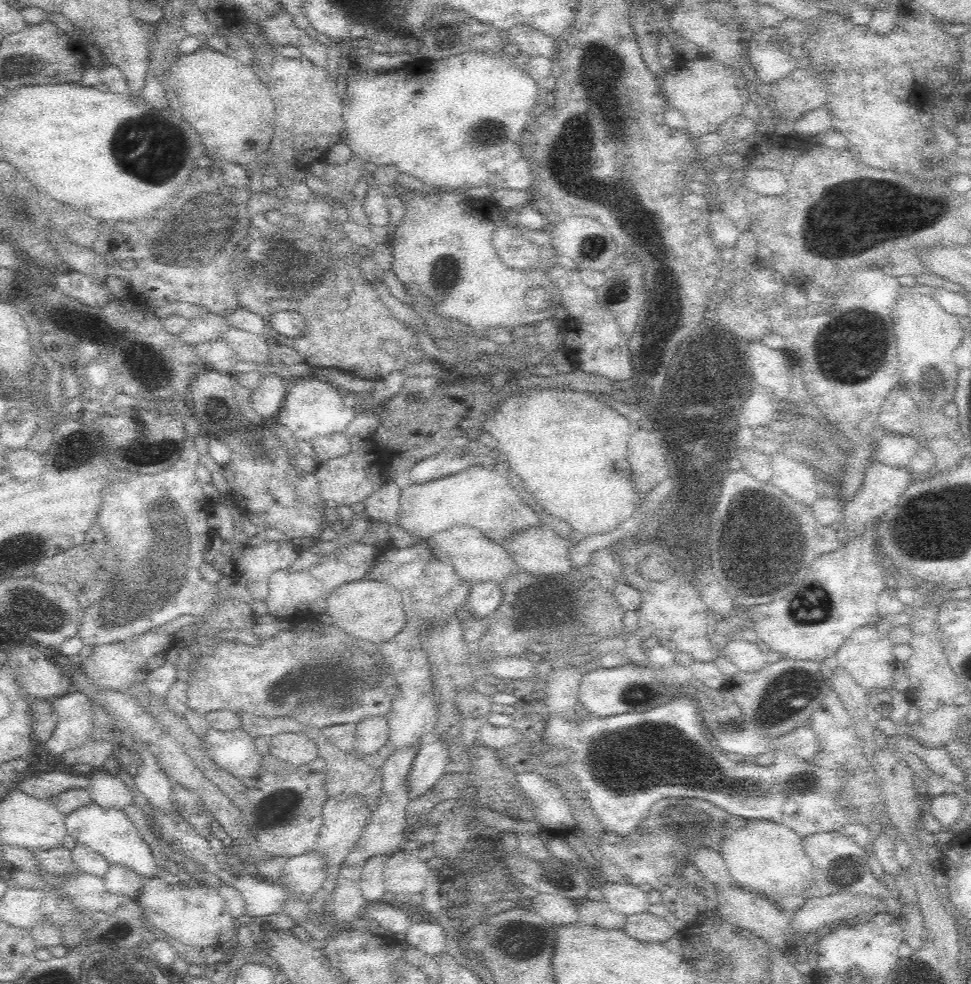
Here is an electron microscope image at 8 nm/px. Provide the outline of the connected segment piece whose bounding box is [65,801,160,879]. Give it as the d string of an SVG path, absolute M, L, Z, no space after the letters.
M93 801L88 806L76 808L65 817L67 834L75 838L75 842L80 842L84 846L90 846L98 854L102 854L108 862L112 864L127 864L128 868L143 876L144 879L158 876L159 866L155 861L155 854L152 848L146 845L142 834L144 831L138 830L131 821L131 816L125 814L123 810L116 808L104 809Z

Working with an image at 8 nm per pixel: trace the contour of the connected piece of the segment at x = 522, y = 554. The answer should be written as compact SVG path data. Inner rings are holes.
M540 524L512 532L502 540L520 571L532 574L562 574L572 562L568 556L568 540L564 540L554 526Z

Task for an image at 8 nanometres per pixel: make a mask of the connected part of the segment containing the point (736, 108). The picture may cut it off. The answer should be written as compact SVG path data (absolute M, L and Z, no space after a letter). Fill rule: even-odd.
M699 55L695 60L684 62L678 70L666 72L661 78L661 80L666 80L664 84L661 84L664 90L662 94L666 104L678 108L684 114L690 134L700 136L706 132L720 131L718 128L728 123L726 118L740 116L742 107L750 100L748 90L746 90L746 80L738 72L740 70L734 70L723 62L714 62L710 60L710 57L700 58ZM686 80L692 80L692 82L686 82Z

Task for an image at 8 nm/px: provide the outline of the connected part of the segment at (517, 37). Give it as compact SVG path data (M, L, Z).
M526 24L512 26L506 32L506 41L528 56L550 56L550 58L556 56L556 53L554 54L555 38L542 34L533 26L526 26Z

